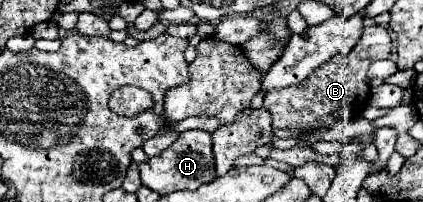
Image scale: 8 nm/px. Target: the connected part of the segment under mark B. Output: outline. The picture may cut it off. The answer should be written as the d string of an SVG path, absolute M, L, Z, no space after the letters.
M367 25L359 45L347 55L333 55L331 61L323 63L317 71L313 71L299 85L269 91L263 107L273 115L273 129L297 127L303 131L329 129L335 125L335 119L345 115L359 113L369 101L369 85L367 85L367 69L377 59L389 59L391 55L391 37L389 31L381 25Z

